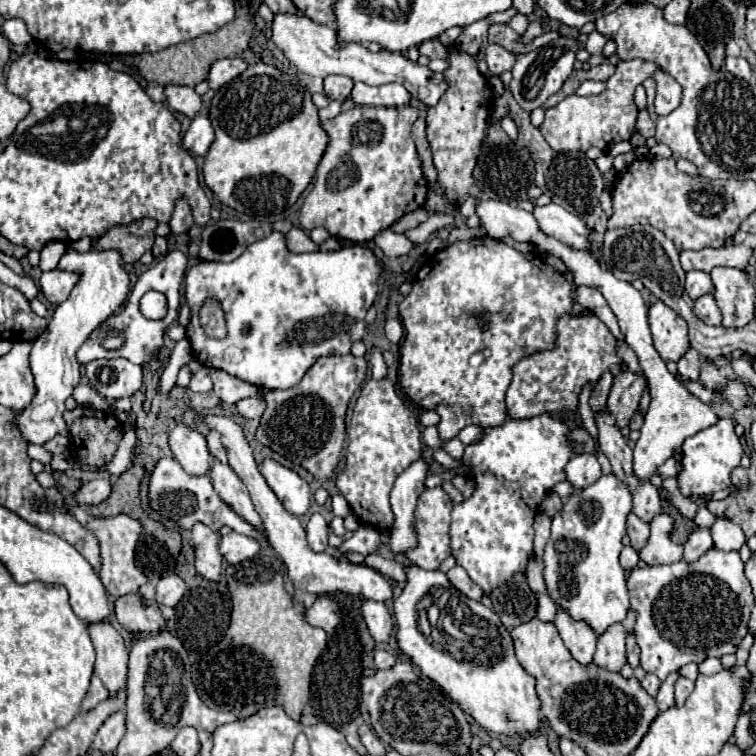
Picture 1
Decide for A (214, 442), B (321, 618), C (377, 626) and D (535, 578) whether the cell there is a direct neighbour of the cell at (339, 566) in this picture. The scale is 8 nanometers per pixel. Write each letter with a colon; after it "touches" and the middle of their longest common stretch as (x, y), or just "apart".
A: touches (222, 442)
B: touches (326, 595)
C: touches (374, 600)
D: apart

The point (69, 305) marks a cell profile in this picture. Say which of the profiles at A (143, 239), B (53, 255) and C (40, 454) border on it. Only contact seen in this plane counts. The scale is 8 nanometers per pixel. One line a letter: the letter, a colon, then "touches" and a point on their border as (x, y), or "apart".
A: touches (111, 249)
B: touches (61, 256)
C: touches (35, 443)

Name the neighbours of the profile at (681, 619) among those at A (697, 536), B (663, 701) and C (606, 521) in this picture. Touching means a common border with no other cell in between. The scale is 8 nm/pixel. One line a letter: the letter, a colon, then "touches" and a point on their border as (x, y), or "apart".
A: touches (698, 557)
B: touches (669, 674)
C: touches (628, 590)

